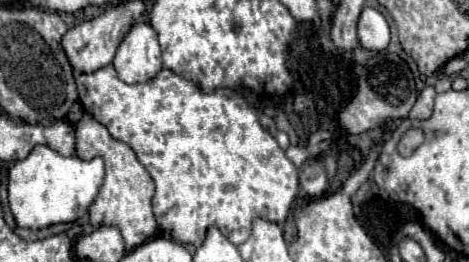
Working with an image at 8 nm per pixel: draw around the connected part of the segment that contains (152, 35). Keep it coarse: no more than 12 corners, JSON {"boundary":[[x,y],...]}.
{"boundary":[[134,23],[112,61],[124,83],[162,69],[158,35]]}

